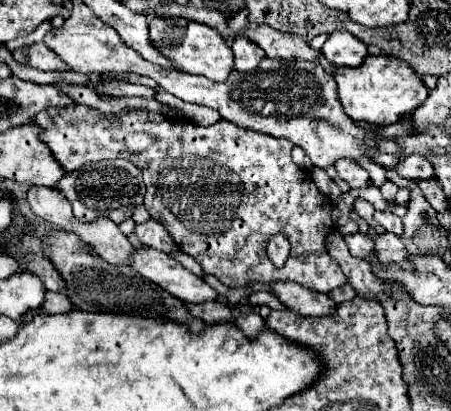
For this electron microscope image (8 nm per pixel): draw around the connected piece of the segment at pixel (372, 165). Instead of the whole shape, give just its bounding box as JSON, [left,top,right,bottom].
[357,161,385,187]

